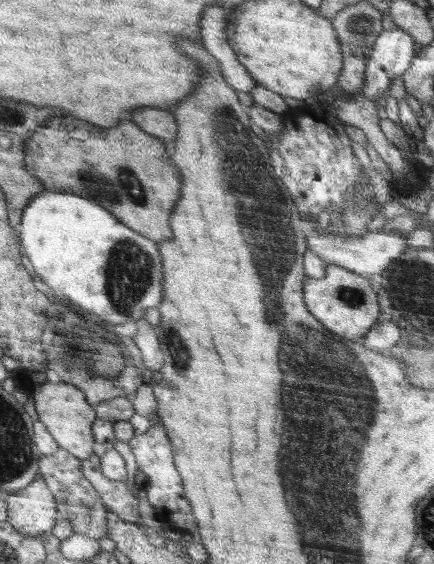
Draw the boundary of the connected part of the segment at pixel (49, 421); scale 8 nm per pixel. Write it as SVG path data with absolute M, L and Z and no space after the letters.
M46 381L35 401L41 421L48 425L62 448L68 449L83 461L97 454L97 438L93 427L99 419L98 411L81 389L75 385Z

